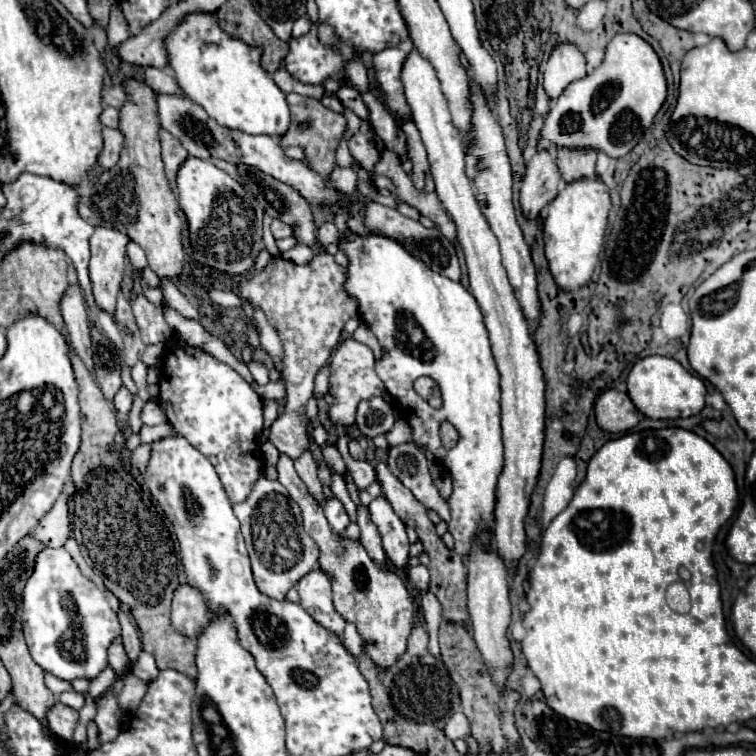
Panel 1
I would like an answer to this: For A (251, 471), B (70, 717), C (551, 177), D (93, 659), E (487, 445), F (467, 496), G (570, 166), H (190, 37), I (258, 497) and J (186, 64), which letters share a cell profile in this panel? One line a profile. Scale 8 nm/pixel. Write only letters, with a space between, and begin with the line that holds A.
A
B
C
D
E F
G
H J
I

